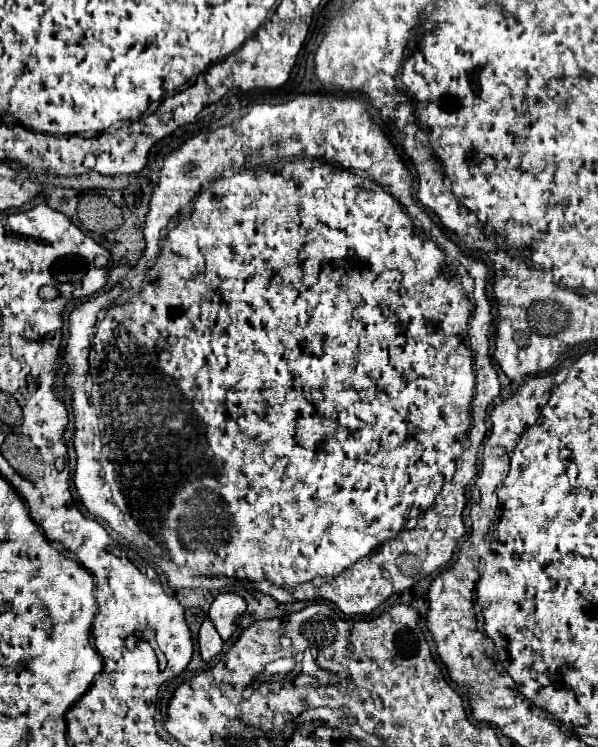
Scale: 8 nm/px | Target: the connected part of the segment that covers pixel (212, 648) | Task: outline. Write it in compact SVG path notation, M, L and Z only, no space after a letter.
M209 617L203 621L201 631L199 631L199 651L201 651L203 661L209 661L223 651L223 641L221 641L219 633L215 631Z

